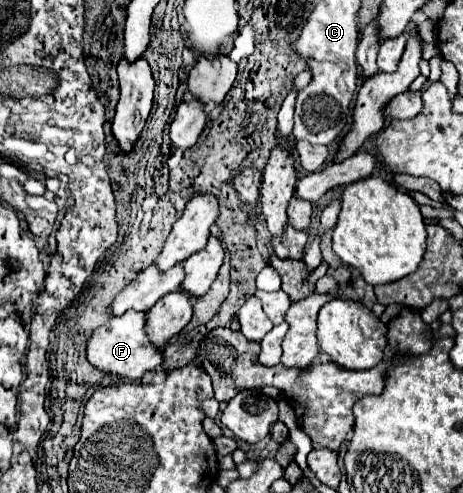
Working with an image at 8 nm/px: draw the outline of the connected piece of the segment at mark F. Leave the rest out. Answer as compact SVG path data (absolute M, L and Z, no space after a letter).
M127 311L121 317L113 317L101 327L97 327L87 341L85 353L87 353L87 361L95 369L129 381L139 379L147 371L157 371L163 363L163 353L151 349L151 345L147 345L147 339L143 337L143 313L135 313L135 311Z

